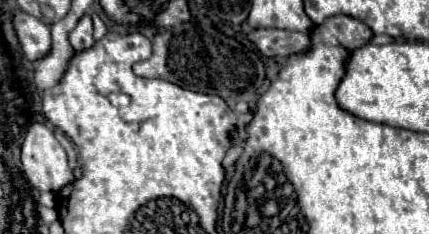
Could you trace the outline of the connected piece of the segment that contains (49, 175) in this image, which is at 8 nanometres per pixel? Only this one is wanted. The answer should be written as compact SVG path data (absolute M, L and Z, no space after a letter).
M44 123L30 125L20 161L28 183L40 191L60 191L74 181L64 147Z

